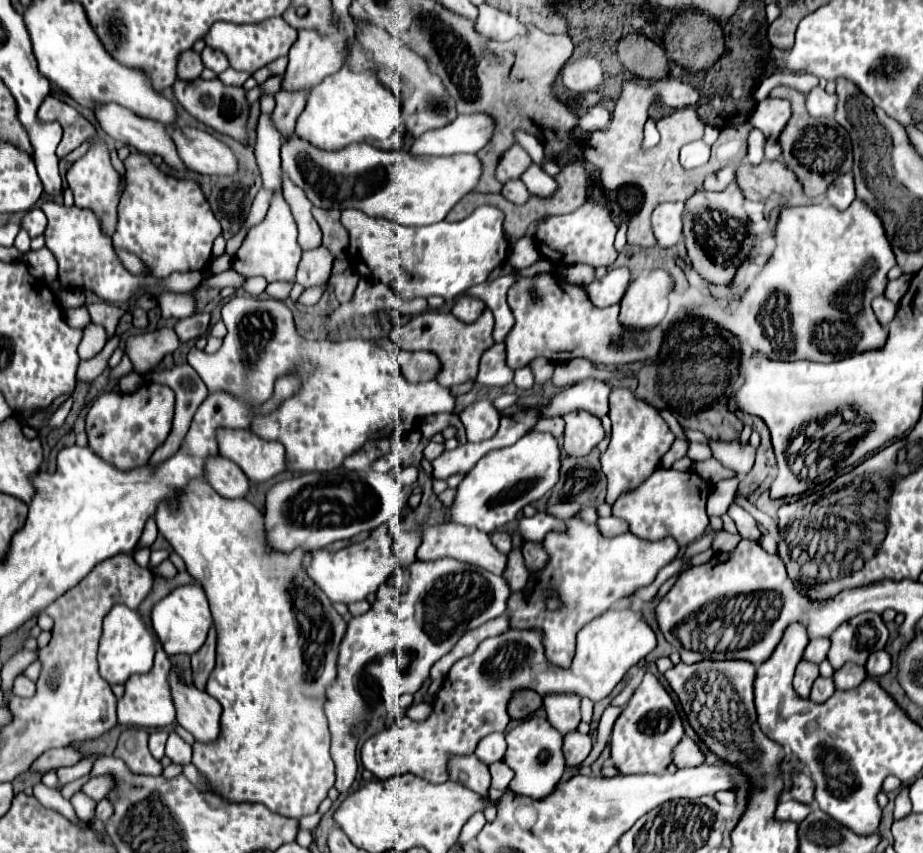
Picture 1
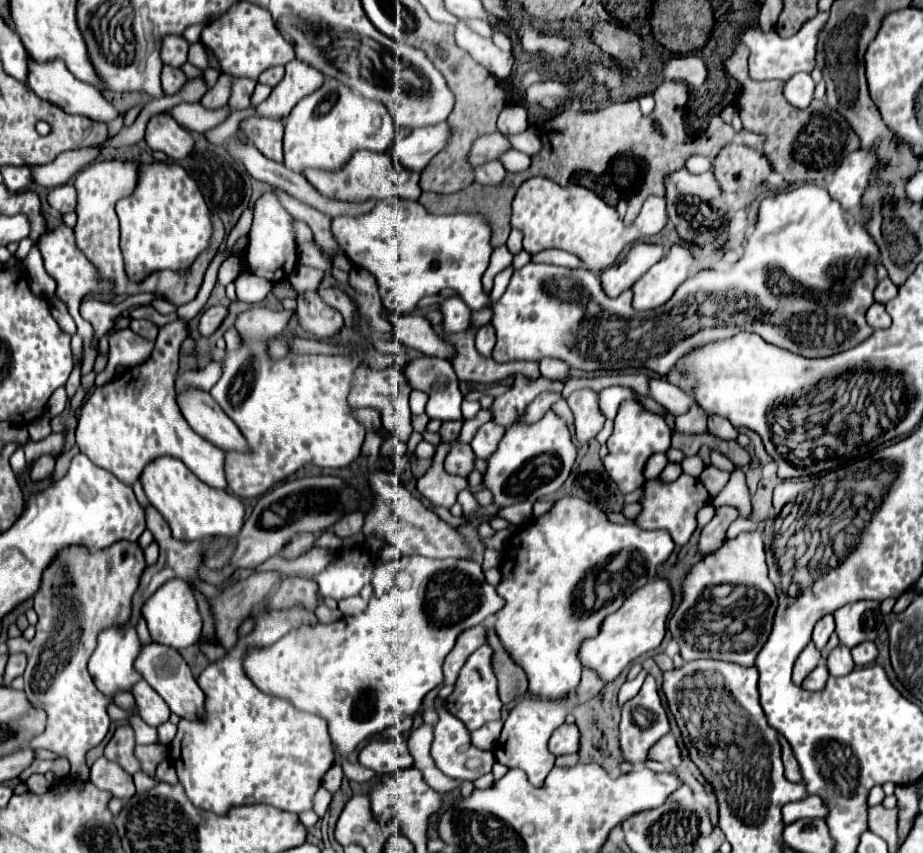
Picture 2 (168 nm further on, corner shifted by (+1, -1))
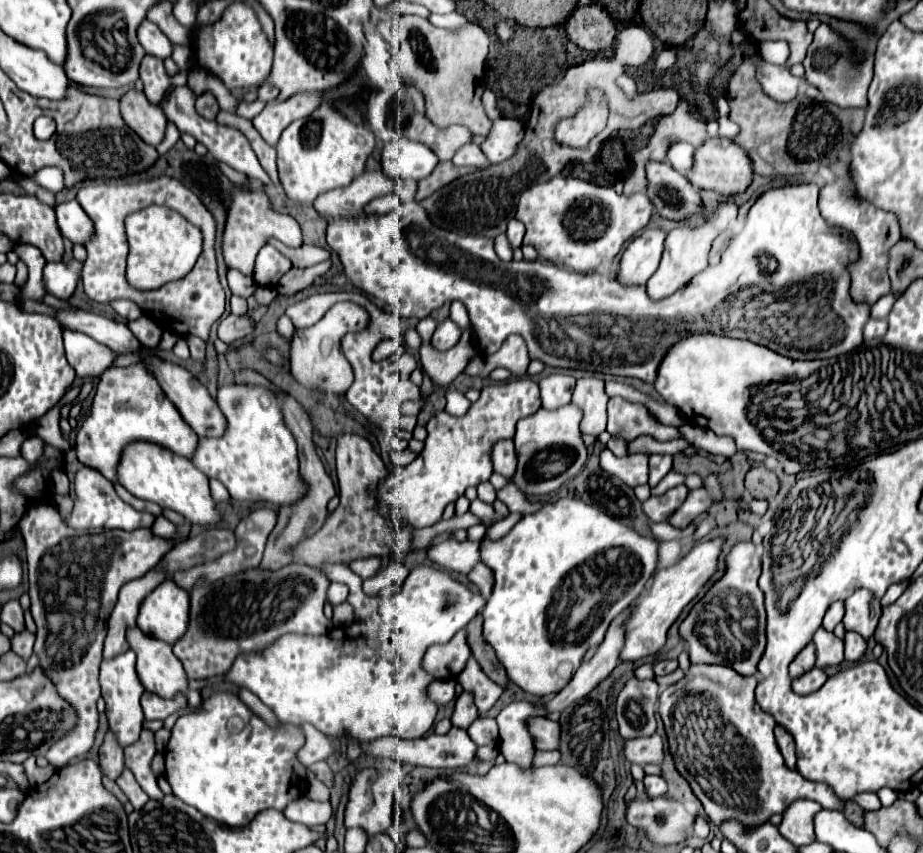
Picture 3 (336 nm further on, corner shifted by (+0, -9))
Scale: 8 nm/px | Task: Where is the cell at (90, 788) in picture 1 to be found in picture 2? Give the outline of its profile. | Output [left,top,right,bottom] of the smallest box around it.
[91,757,135,799]

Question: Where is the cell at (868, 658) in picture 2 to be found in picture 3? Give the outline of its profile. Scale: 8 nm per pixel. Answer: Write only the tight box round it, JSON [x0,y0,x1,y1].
[844,631,866,663]

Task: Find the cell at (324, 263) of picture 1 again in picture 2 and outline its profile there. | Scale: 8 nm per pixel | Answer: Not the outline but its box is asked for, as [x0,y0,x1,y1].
[297,291,343,337]

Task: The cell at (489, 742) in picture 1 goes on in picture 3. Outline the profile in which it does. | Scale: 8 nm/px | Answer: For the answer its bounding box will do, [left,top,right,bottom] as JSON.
[468,717,498,747]

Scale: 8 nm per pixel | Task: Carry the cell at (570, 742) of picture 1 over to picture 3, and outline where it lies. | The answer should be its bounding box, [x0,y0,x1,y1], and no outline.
[526,717,560,751]

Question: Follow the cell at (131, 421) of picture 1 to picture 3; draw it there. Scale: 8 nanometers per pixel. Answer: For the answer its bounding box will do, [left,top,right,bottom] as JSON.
[76,367,198,483]

